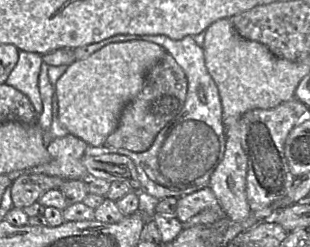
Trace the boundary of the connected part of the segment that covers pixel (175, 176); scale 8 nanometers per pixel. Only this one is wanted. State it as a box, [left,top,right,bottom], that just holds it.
[71,34,226,200]

